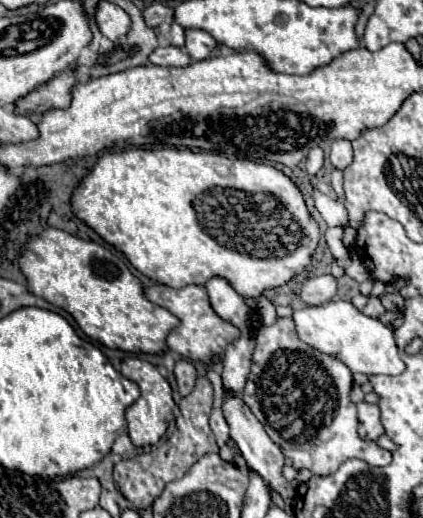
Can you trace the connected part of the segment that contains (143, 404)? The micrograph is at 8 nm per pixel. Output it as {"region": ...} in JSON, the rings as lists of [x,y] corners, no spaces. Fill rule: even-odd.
{"region":[[[128,356],[122,360],[122,374],[128,378],[128,380],[134,380],[138,386],[140,386],[140,398],[126,410],[126,422],[128,422],[128,434],[132,438],[132,444],[134,446],[150,446],[150,444],[156,444],[166,428],[168,428],[168,418],[174,418],[172,416],[172,388],[170,384],[166,382],[166,378],[156,370],[156,366],[152,366],[150,362],[146,360],[140,360],[136,356]]]}

